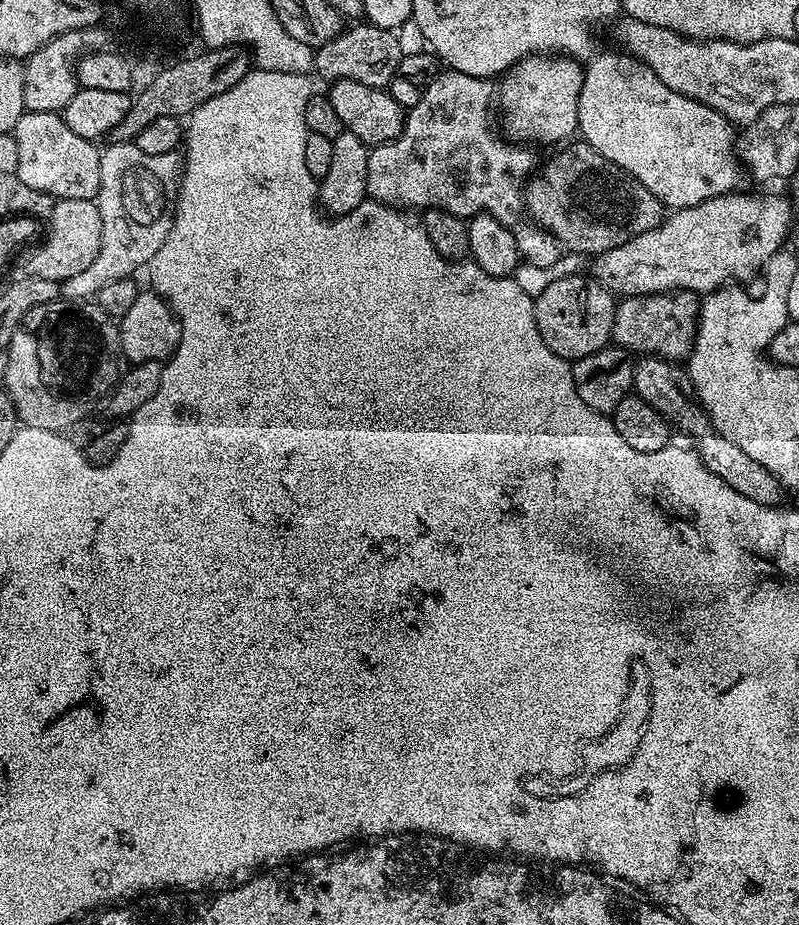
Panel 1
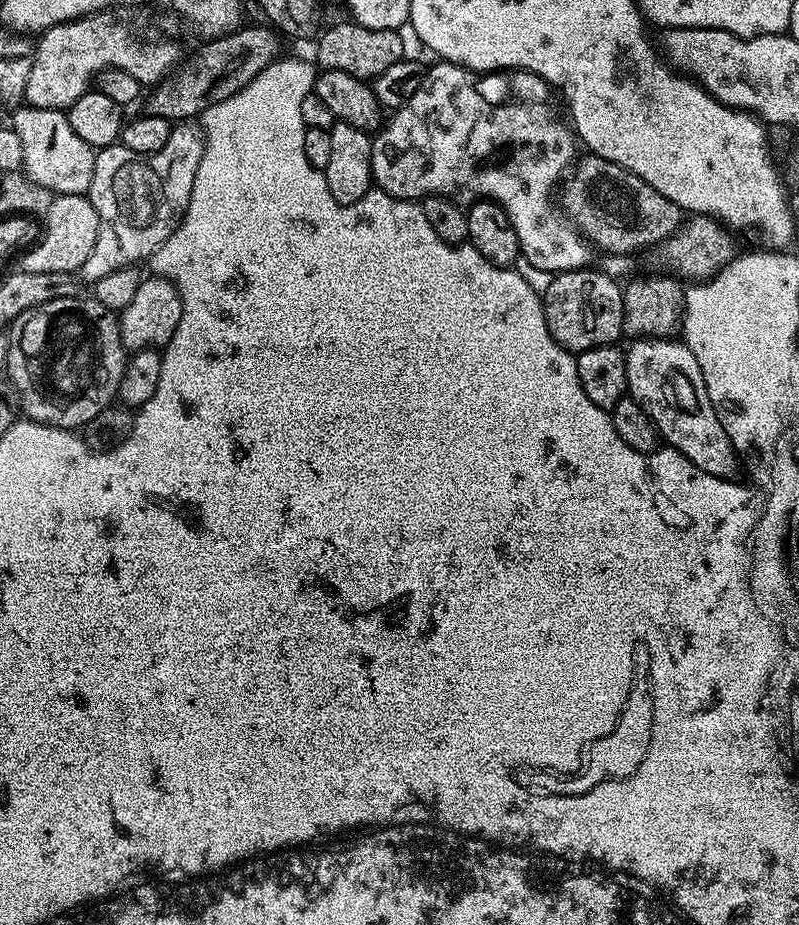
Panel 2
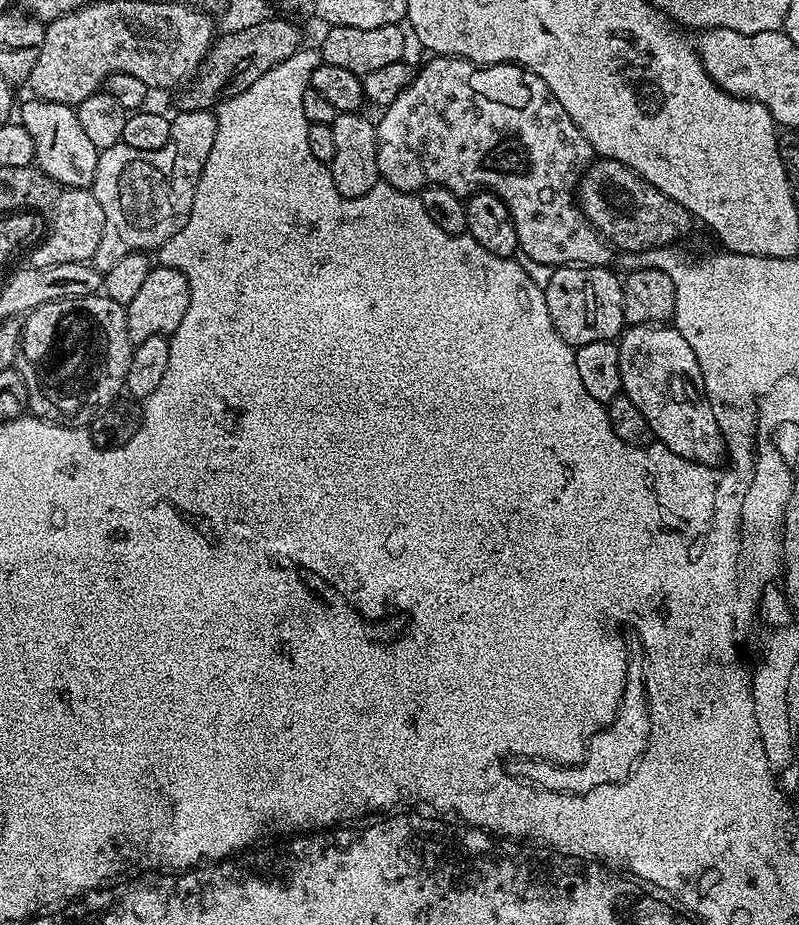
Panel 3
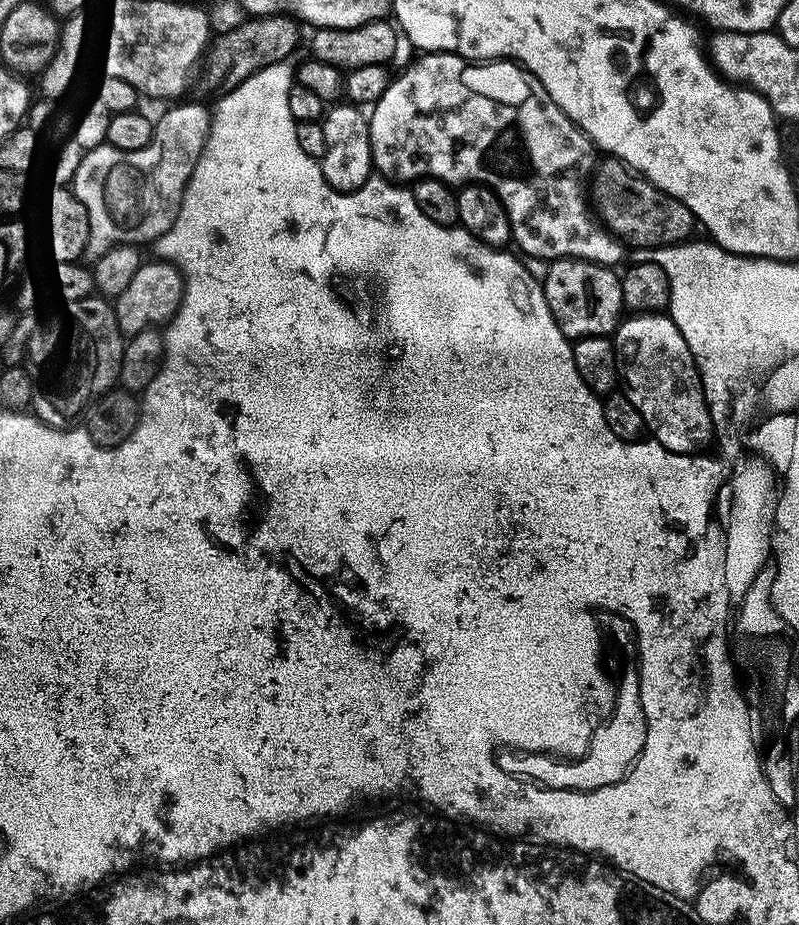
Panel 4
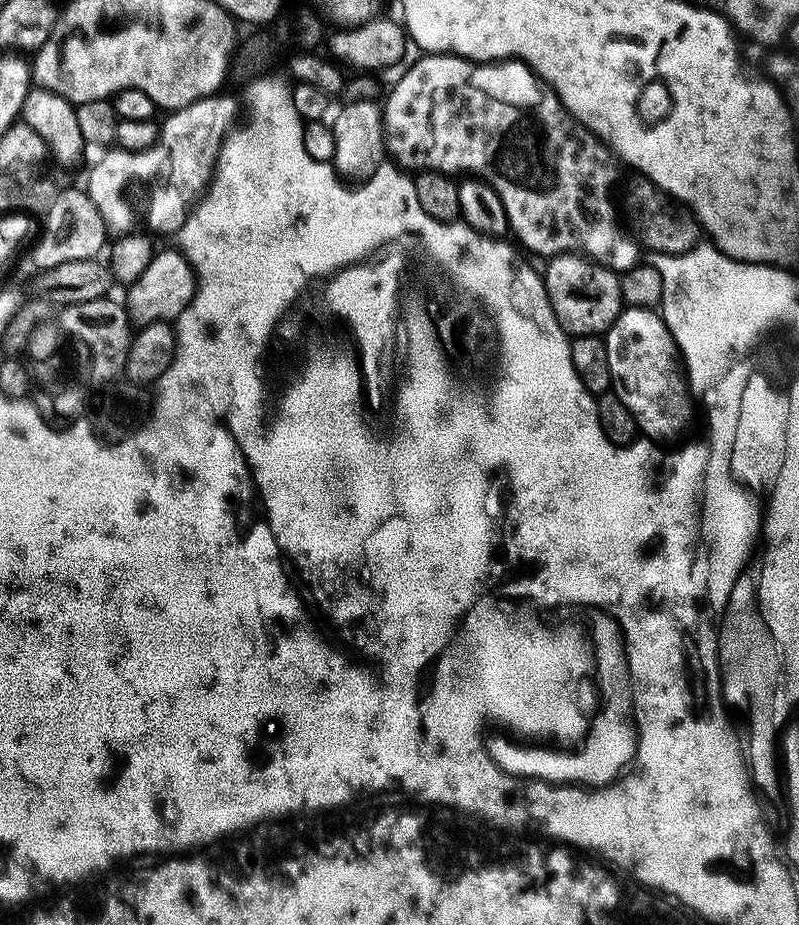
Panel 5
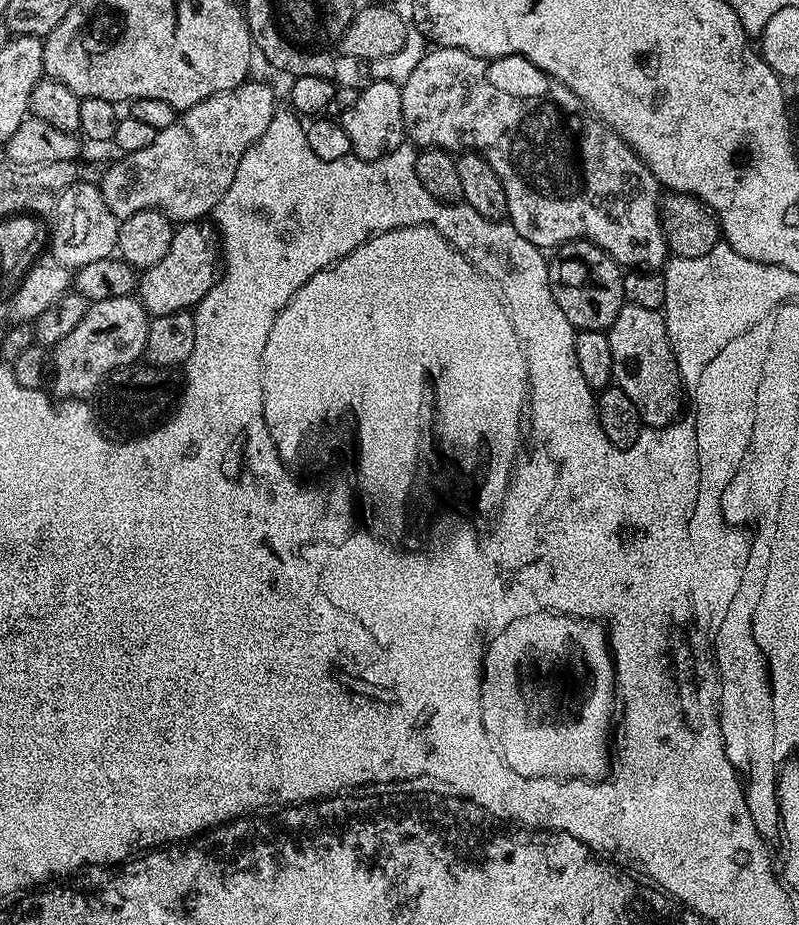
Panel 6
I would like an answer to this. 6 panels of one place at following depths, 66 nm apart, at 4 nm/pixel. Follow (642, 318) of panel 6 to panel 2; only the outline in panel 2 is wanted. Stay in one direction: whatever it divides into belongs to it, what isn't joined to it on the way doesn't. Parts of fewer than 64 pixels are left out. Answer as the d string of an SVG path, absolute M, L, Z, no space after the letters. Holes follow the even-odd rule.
M636 338L631 343L632 345L627 345L626 348L627 395L646 410L663 443L676 449L706 474L723 480L735 477L735 472L740 468L741 453L731 445L724 432L721 432L721 425L717 424L716 416L713 416L712 409L708 408L707 397L704 396L704 391L701 391L702 370L696 365L688 345L676 338Z

